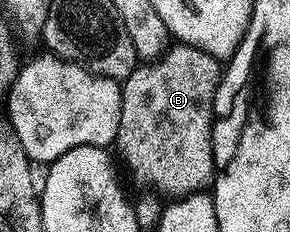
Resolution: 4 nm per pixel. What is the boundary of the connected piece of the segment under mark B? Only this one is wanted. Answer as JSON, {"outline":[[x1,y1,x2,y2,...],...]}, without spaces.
{"outline":[[174,43,172,46,166,47,165,51,152,62,138,63,132,74,127,77,121,84,121,109,119,110,119,130,117,131,117,139,115,148,125,155,125,160,129,163,129,168,141,180,146,180,149,184,154,184,158,188,158,193,166,192,166,197,180,198,189,196,192,192,200,192,210,187,211,181,215,175,213,166,213,103,215,102,215,94,217,87,221,84,221,74,223,64,218,57,207,54,203,50,199,50,190,44]]}

